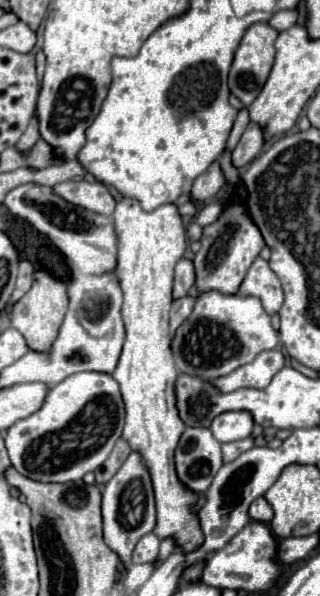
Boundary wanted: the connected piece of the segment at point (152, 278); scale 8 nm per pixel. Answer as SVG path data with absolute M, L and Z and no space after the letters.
M124 198L116 204L114 212L114 230L118 234L118 266L116 276L120 280L122 292L124 292L124 304L122 304L122 318L126 324L126 340L124 348L118 360L118 366L112 374L112 378L120 384L120 396L122 404L126 406L126 426L122 432L122 438L130 444L130 448L138 454L142 454L142 462L150 472L152 484L154 484L154 496L156 496L156 512L158 512L158 524L154 528L154 534L162 538L172 538L174 544L182 552L196 550L204 542L204 534L200 528L198 514L192 510L198 502L198 494L190 490L188 486L182 486L178 482L178 474L174 468L174 450L178 446L178 440L184 432L184 422L178 418L176 408L176 378L180 376L178 368L174 366L172 350L170 350L170 332L168 332L168 312L172 306L172 280L174 280L174 264L184 256L186 250L186 230L182 226L182 218L178 214L178 208L174 204L164 204L152 212L144 212L140 204L132 198Z

